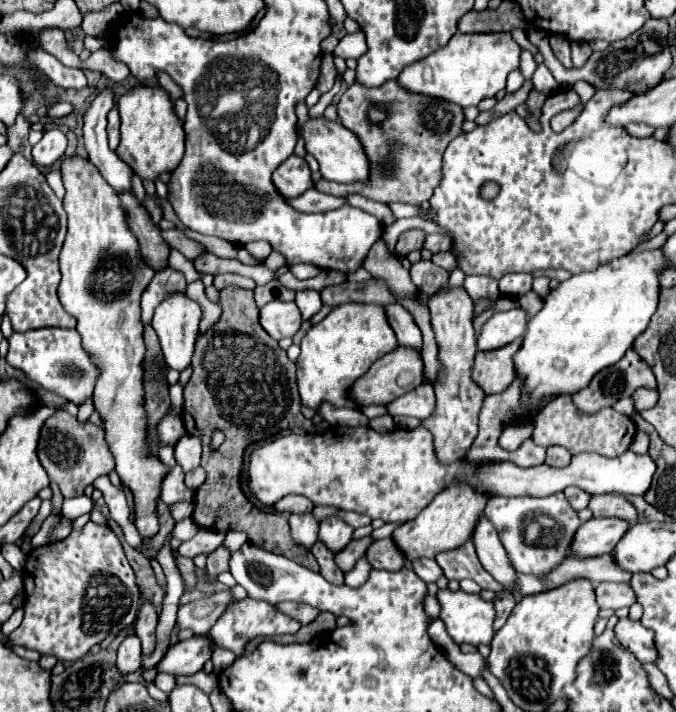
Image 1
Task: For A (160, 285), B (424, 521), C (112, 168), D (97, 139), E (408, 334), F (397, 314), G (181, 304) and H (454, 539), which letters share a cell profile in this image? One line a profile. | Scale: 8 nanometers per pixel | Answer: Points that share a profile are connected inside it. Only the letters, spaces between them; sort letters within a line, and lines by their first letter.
A
B H
C D
E F
G

